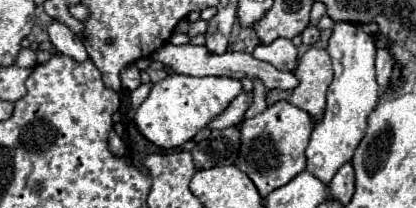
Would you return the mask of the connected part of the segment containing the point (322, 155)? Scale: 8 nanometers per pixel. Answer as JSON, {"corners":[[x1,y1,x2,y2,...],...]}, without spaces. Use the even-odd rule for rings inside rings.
{"corners":[[336,23,328,43,328,53,334,65,334,81,328,87,324,119,314,127,306,149,306,171,318,177,324,185,328,185,334,179,334,173,352,159,354,149,364,137,366,119,378,101,378,83,374,79,376,47,370,37,372,33,376,33,376,25,354,27,350,23]]}

